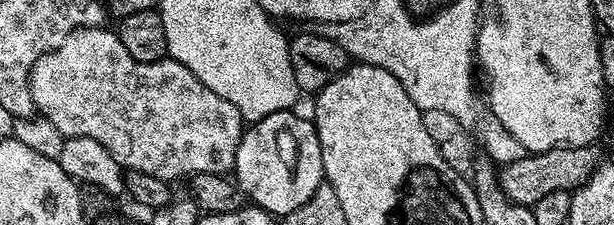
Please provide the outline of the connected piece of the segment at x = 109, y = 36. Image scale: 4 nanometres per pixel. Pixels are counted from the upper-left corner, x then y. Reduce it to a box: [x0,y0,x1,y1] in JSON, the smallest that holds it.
[29,26,243,180]

